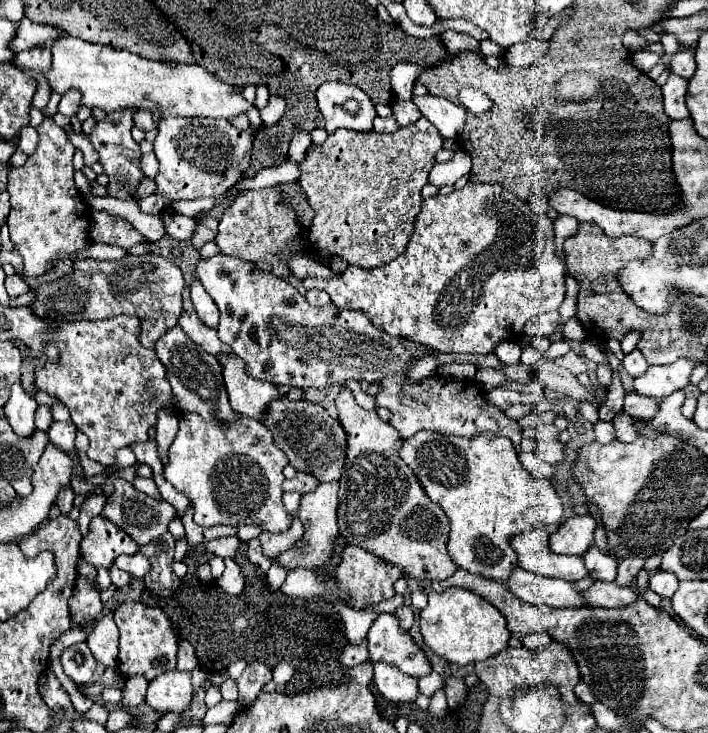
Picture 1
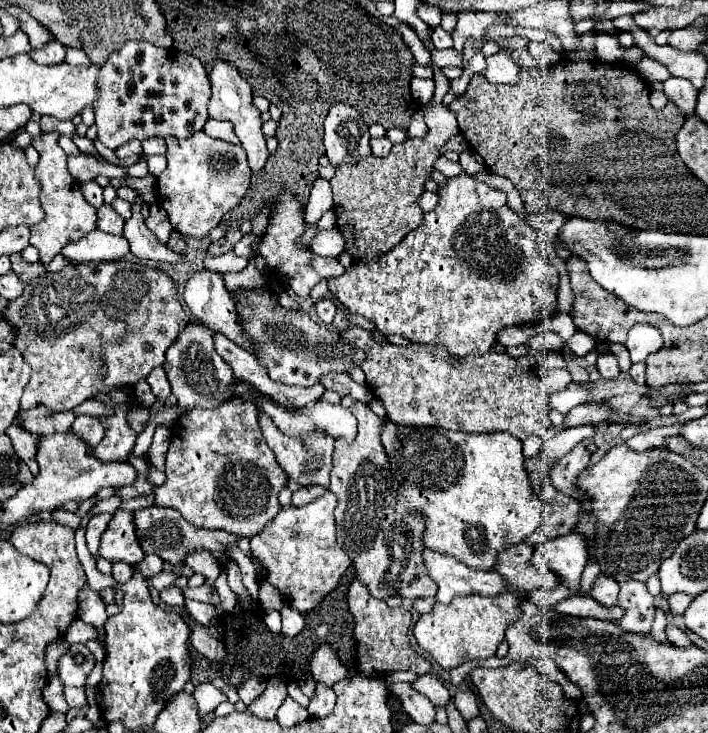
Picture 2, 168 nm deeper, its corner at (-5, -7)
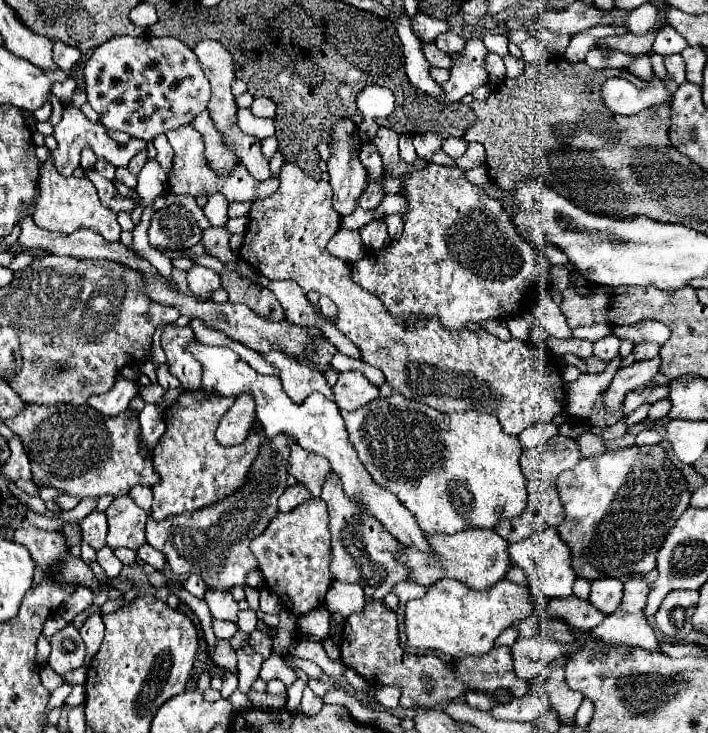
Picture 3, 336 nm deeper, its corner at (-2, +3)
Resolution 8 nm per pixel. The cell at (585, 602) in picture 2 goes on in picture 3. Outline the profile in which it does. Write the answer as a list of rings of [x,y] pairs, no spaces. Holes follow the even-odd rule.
[[[571,594],[567,598],[551,598],[545,616],[565,618],[565,622],[575,630],[591,630],[601,624],[607,614],[599,612],[589,600],[581,600]]]

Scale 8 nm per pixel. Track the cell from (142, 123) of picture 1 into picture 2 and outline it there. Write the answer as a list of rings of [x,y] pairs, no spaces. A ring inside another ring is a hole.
[[[148,138],[148,140],[142,142],[142,148],[144,148],[144,156],[166,154],[166,142],[164,142],[164,138]]]

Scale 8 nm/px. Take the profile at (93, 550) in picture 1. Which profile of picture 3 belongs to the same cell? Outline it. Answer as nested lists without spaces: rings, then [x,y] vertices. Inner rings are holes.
[[[117,496],[113,504],[107,508],[107,546],[109,548],[131,548],[137,550],[145,544],[145,522],[147,512],[139,508],[129,496]]]

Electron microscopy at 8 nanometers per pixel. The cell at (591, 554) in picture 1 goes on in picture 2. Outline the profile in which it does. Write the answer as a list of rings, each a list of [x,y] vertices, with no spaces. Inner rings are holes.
[[[602,574],[596,578],[590,596],[600,602],[602,606],[616,606],[618,604],[618,582],[614,582],[612,578],[604,578]]]

